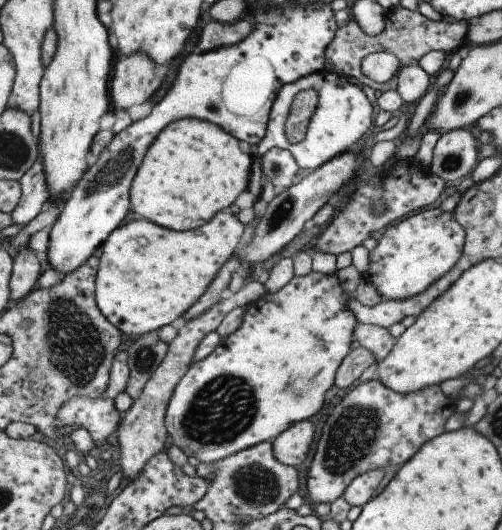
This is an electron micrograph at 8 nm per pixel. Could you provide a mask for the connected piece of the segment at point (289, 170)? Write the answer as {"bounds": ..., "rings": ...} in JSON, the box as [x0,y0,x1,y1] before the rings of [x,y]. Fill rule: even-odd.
{"bounds":[262,147,300,194],"rings":[[[274,147],[262,156],[262,168],[265,178],[271,181],[275,193],[279,194],[293,186],[300,167],[291,151]]]}

